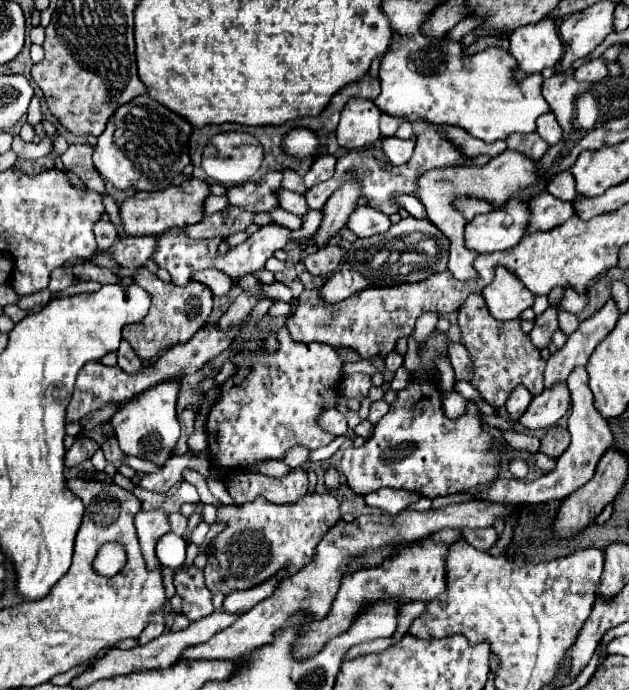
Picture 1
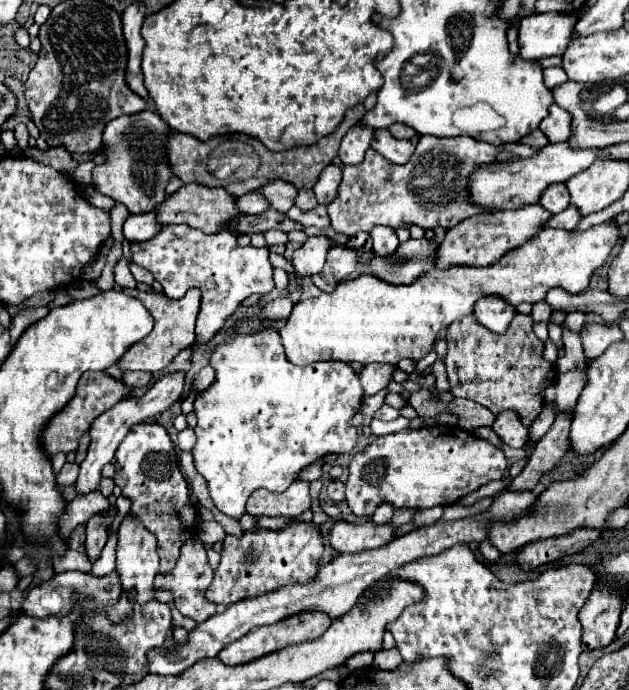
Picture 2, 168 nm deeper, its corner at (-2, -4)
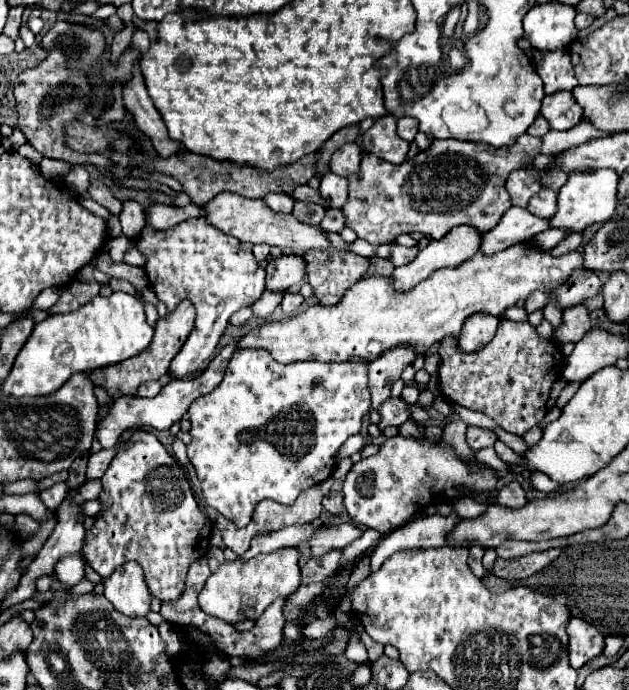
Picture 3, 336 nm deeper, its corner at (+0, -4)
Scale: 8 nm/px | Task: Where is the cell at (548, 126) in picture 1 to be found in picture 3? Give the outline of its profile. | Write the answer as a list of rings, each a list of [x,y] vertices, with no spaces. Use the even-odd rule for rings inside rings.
[[[555,92],[545,96],[541,114],[553,130],[569,130],[581,122],[581,106],[577,106],[571,92]]]

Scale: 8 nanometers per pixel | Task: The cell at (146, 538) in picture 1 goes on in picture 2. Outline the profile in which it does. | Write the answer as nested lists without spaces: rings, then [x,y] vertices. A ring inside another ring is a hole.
[[[127,514],[123,520],[121,520],[121,526],[119,526],[119,532],[117,532],[117,568],[119,572],[119,578],[121,578],[121,584],[123,584],[123,590],[129,592],[131,588],[135,588],[135,600],[137,602],[147,602],[151,598],[157,598],[161,602],[171,602],[173,596],[165,590],[157,590],[153,580],[159,572],[159,554],[157,554],[157,542],[155,542],[155,534],[147,532],[145,526],[131,514]]]

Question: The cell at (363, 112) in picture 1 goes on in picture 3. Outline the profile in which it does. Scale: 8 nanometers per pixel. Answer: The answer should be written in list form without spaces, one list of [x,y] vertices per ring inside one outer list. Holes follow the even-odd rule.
[[[355,142],[351,144],[343,144],[331,158],[331,164],[329,164],[329,170],[337,176],[345,176],[349,178],[351,174],[355,174],[359,170],[359,164],[361,164],[361,150]]]

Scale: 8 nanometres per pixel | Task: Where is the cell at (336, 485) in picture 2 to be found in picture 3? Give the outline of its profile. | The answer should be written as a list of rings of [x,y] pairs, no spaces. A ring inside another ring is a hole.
[[[329,492],[325,498],[323,498],[323,506],[327,512],[331,512],[333,516],[339,516],[345,512],[345,506],[343,506],[343,494],[341,492]]]

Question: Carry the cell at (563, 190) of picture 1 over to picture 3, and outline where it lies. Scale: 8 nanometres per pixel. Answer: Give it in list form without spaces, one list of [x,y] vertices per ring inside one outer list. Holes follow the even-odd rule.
[[[541,188],[531,200],[527,210],[539,218],[551,218],[557,212],[557,192],[549,188]]]

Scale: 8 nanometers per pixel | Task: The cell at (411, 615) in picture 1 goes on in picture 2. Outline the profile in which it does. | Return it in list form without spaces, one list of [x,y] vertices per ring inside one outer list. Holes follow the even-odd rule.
[[[391,648],[391,650],[381,650],[379,654],[375,654],[373,666],[379,670],[395,670],[401,662],[403,662],[403,658],[401,658],[399,650]]]

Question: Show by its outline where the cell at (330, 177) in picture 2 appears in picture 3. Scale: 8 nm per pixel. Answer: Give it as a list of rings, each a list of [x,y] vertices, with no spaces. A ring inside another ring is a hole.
[[[327,172],[319,184],[323,198],[329,202],[331,208],[341,208],[347,202],[347,178]]]

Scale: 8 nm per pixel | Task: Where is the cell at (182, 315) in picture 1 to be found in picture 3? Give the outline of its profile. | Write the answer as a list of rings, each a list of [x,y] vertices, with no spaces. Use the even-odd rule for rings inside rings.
[[[183,300],[173,314],[169,314],[167,318],[161,318],[157,322],[157,328],[155,328],[155,338],[153,342],[149,344],[149,348],[125,362],[119,362],[119,364],[113,364],[113,366],[107,366],[107,368],[99,368],[99,370],[93,370],[89,372],[89,380],[95,384],[95,386],[101,386],[107,390],[107,394],[111,398],[119,398],[119,396],[135,396],[137,394],[137,386],[141,386],[141,382],[147,382],[147,380],[159,380],[163,374],[169,372],[169,364],[171,360],[177,356],[177,352],[181,350],[181,346],[185,344],[189,332],[193,330],[193,322],[195,322],[195,306],[189,302],[189,300]]]

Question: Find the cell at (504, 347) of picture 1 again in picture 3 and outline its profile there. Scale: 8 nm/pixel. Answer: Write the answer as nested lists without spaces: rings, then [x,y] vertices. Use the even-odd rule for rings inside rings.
[[[501,320],[495,338],[479,352],[475,354],[465,354],[459,352],[457,340],[455,338],[445,338],[439,346],[439,356],[441,356],[441,366],[439,366],[439,390],[445,400],[451,404],[459,404],[463,408],[483,412],[489,418],[493,418],[505,432],[511,432],[515,436],[521,436],[529,428],[537,426],[545,414],[547,414],[547,398],[551,384],[561,378],[563,368],[565,368],[565,356],[561,354],[561,348],[537,334],[537,330],[529,322],[511,322],[511,320]]]

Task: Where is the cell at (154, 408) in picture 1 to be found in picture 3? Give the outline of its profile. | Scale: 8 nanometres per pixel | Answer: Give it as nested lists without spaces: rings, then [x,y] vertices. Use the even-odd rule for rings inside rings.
[[[137,430],[137,432],[133,432],[133,436],[125,444],[125,448],[121,448],[115,454],[111,466],[107,468],[107,472],[101,478],[101,486],[103,488],[97,498],[101,502],[101,510],[95,518],[93,528],[87,528],[83,550],[81,550],[87,564],[101,578],[109,578],[115,572],[115,568],[119,568],[121,564],[137,562],[143,568],[145,584],[147,584],[147,590],[151,592],[151,596],[159,598],[161,602],[177,600],[185,590],[185,576],[187,576],[189,566],[195,560],[203,558],[209,550],[209,540],[207,540],[207,544],[201,542],[207,518],[199,510],[181,466],[175,464],[175,460],[169,456],[165,446],[153,434]]]

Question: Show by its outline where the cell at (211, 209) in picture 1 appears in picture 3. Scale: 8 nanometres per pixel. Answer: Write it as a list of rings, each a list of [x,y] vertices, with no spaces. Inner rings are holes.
[[[267,194],[265,196],[265,204],[271,210],[277,210],[281,214],[291,214],[295,202],[293,202],[293,198],[289,194]]]

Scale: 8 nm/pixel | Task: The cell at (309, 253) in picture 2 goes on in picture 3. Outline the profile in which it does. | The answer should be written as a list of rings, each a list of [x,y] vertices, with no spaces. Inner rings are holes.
[[[281,256],[267,264],[265,290],[287,292],[291,286],[299,284],[305,276],[305,262],[299,256]]]

